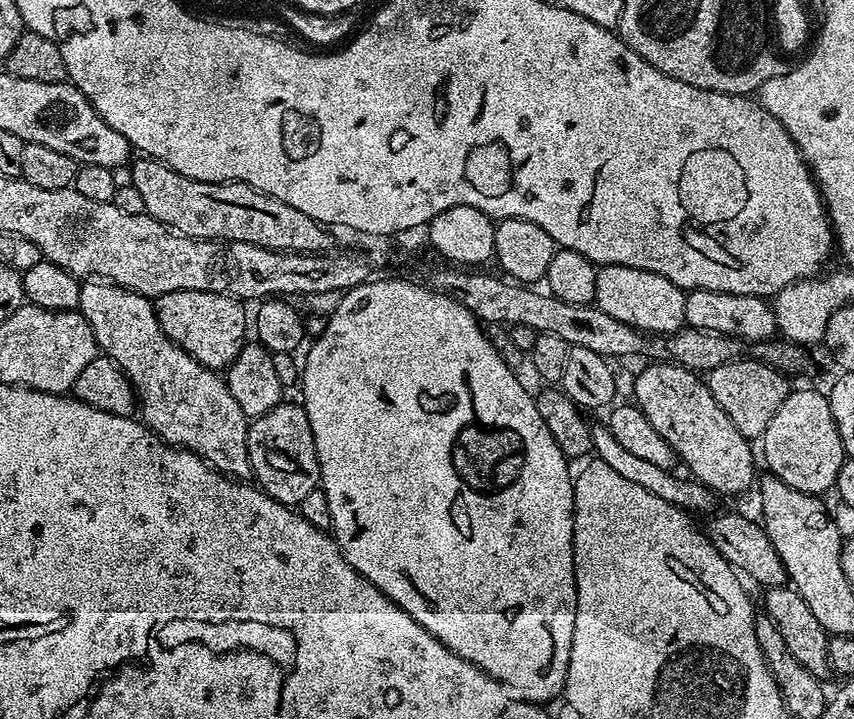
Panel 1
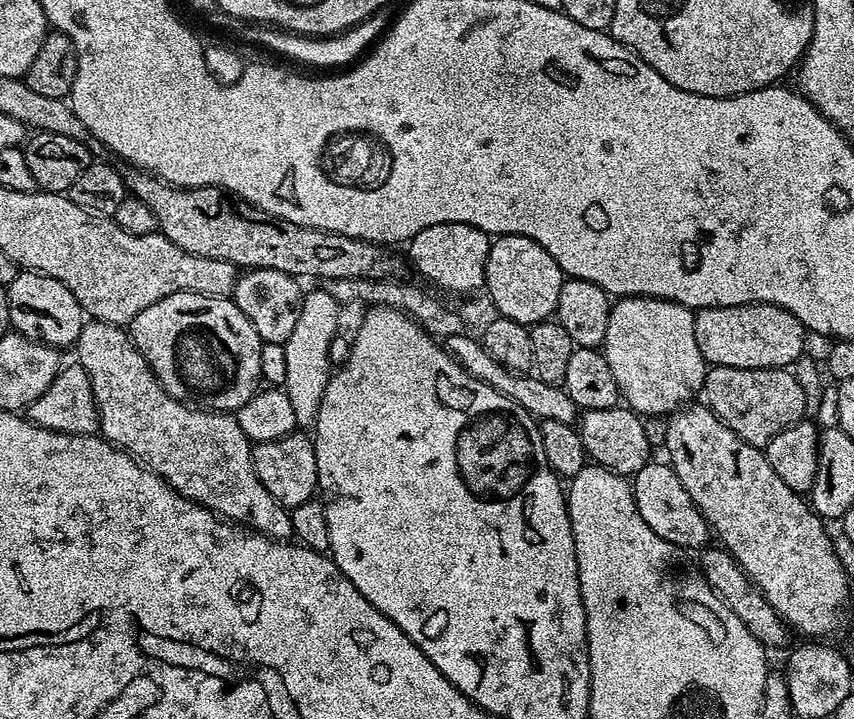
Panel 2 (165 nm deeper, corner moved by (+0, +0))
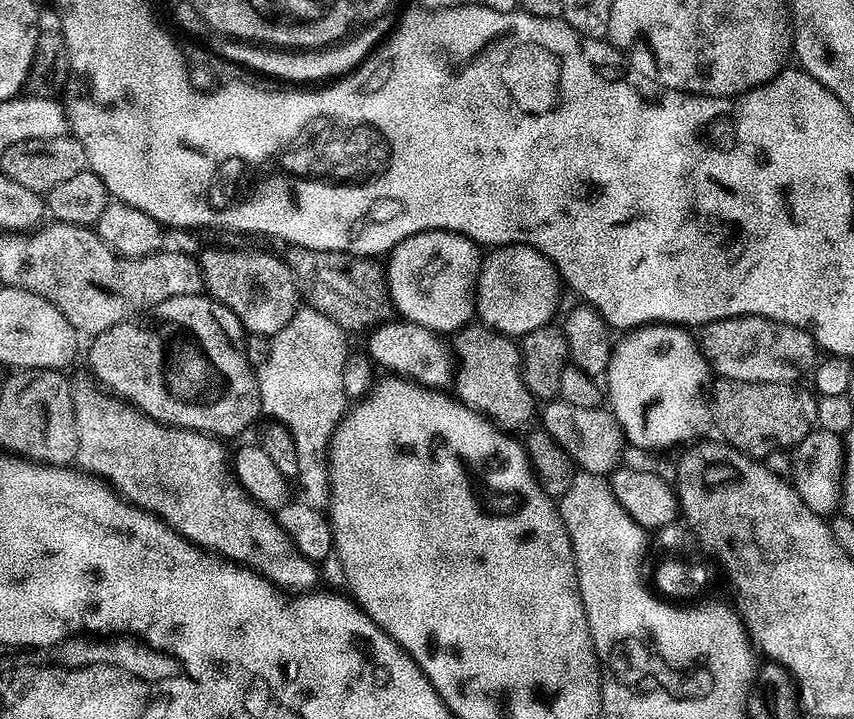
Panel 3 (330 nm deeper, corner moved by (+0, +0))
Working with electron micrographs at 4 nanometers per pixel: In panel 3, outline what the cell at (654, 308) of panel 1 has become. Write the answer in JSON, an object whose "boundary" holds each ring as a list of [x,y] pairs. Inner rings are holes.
{"boundary":[[[646,324],[643,328],[634,328],[625,331],[621,336],[624,337],[622,337],[621,340],[619,337],[612,345],[612,357],[608,363],[606,373],[606,381],[608,380],[608,388],[606,384],[606,404],[613,418],[618,422],[621,432],[624,433],[625,441],[627,441],[631,447],[633,444],[634,447],[641,448],[644,452],[660,452],[663,448],[676,448],[679,444],[688,446],[693,442],[699,441],[701,438],[707,437],[710,429],[713,427],[710,396],[706,391],[710,384],[710,379],[708,380],[708,376],[710,377],[710,369],[708,367],[708,359],[706,359],[704,353],[700,350],[697,337],[693,335],[689,329],[674,324]]]}

